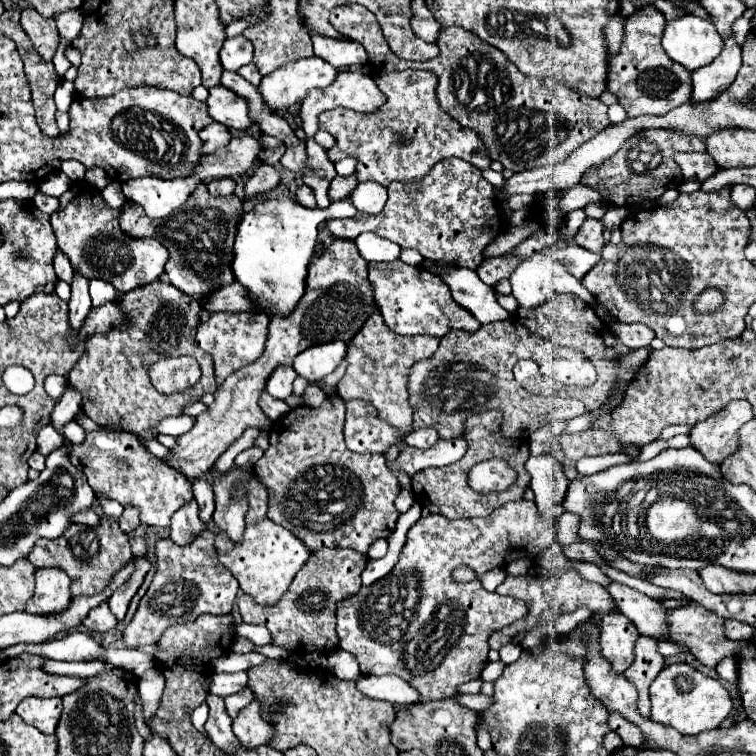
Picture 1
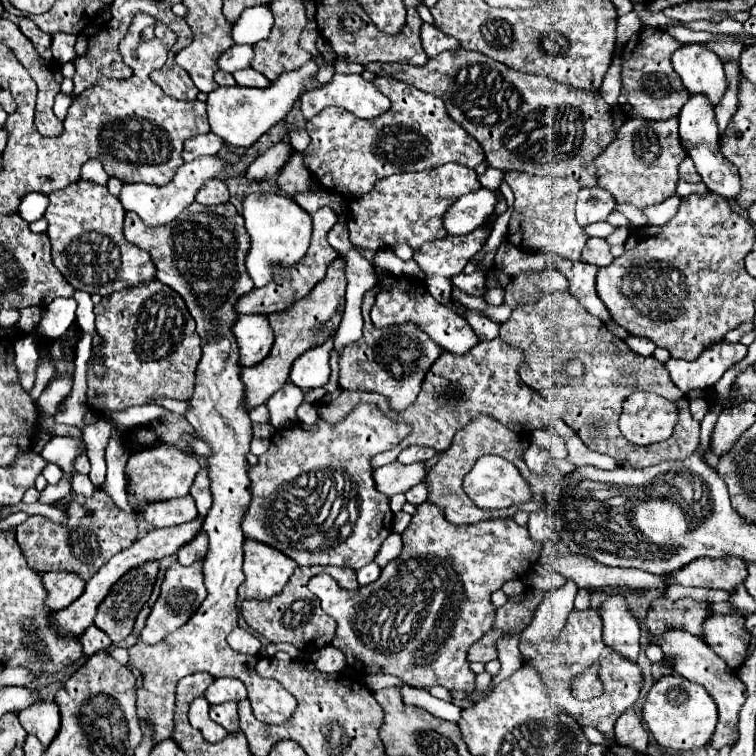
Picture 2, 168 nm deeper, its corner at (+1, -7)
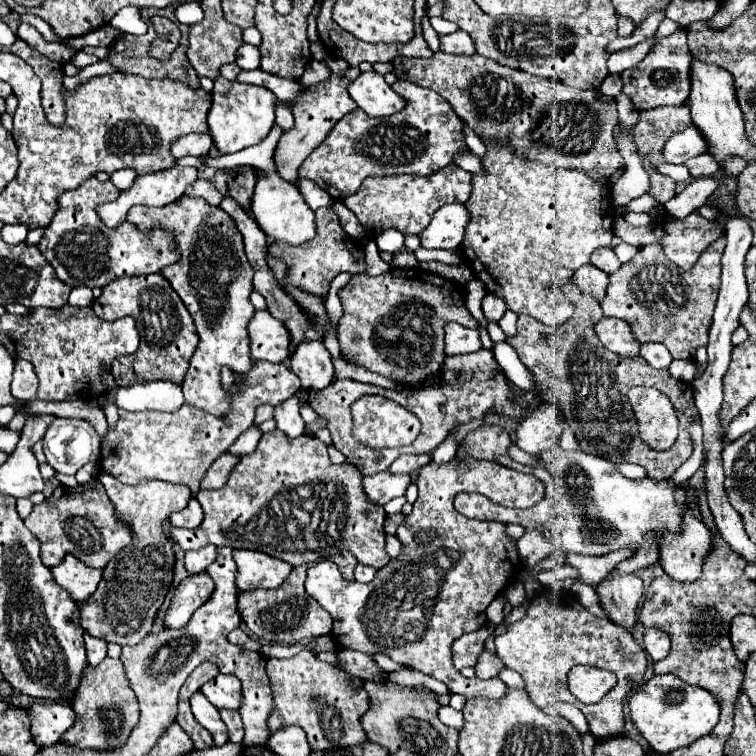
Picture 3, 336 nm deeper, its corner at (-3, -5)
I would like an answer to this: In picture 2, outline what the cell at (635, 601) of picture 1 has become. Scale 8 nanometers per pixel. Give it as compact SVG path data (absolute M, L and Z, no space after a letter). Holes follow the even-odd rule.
M669 631L665 635L661 635L661 639L653 637L653 635L647 635L649 641L657 643L665 657L671 659L675 663L675 673L693 681L693 683L699 683L705 687L705 691L713 697L713 701L717 703L717 709L719 709L719 723L717 723L717 729L711 737L711 747L713 749L721 749L725 745L733 747L739 739L739 727L737 727L737 721L739 721L739 711L747 699L747 689L745 685L741 683L741 679L713 653L713 649L709 649L705 643L701 643L697 637L685 633L685 631Z

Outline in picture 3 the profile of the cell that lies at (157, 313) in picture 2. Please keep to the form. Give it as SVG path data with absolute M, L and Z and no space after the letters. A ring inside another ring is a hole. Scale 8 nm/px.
M161 273L121 277L111 281L103 287L101 297L93 301L93 311L97 317L107 321L115 321L119 317L133 317L137 321L137 331L141 333L141 345L137 353L117 357L111 363L111 373L119 387L131 387L157 379L167 379L183 385L185 373L189 369L189 359L197 349L199 337L187 307Z

